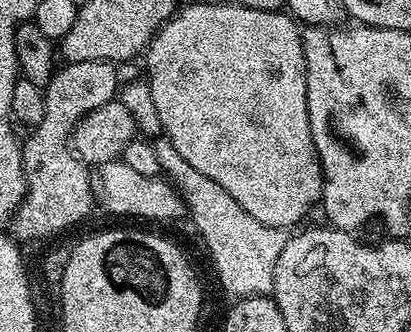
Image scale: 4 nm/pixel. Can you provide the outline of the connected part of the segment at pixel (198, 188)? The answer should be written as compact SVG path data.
M164 137L152 140L153 152L161 166L160 174L172 183L181 196L181 202L187 215L193 218L205 247L209 250L209 259L217 270L217 279L227 294L237 299L247 299L250 295L269 295L275 281L275 264L279 262L279 253L287 245L290 232L283 227L263 225L255 221L223 185L215 185L211 177L203 177L199 169L194 169L188 161L179 157L172 141Z

